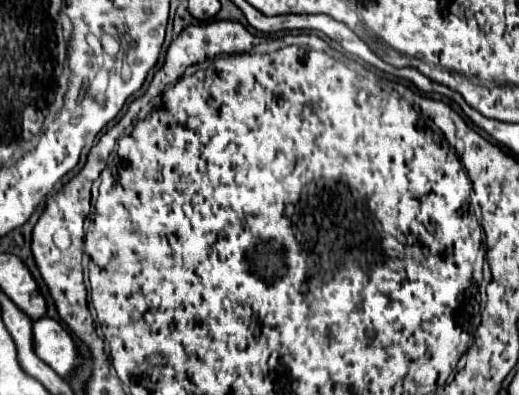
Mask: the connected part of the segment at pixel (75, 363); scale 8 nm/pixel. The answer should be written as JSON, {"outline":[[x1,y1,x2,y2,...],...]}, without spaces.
{"outline":[[41,318,33,324,35,352,61,378,71,378,79,368,79,350,71,334,53,318]]}

